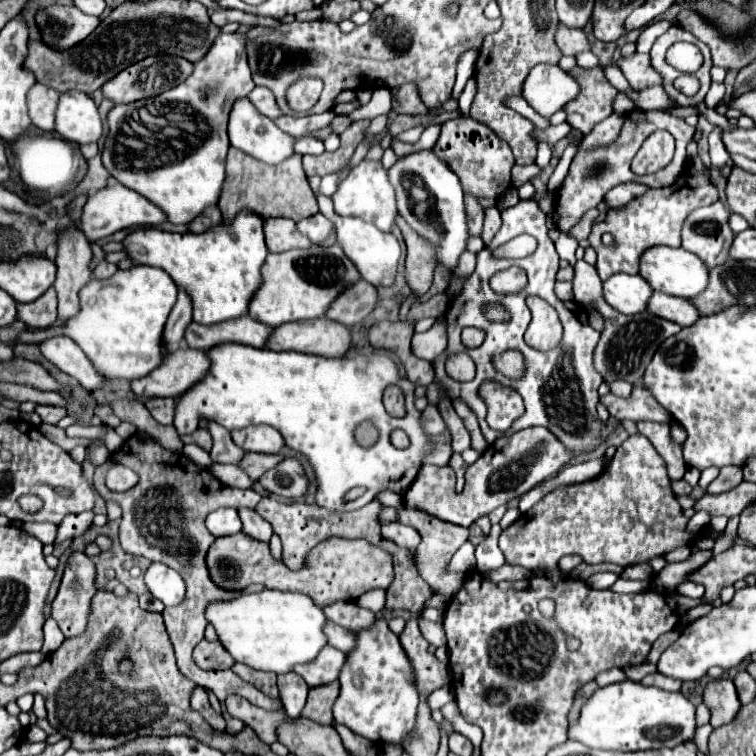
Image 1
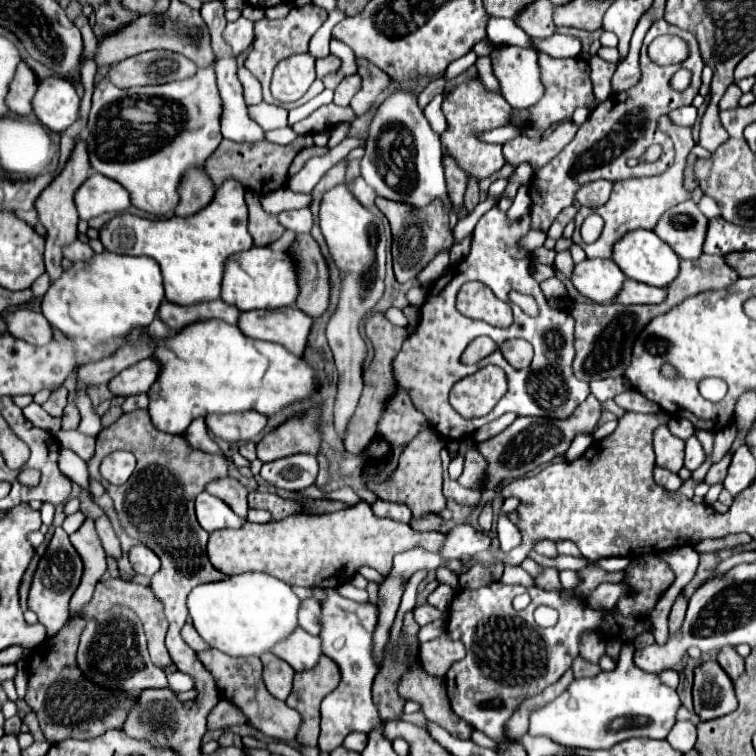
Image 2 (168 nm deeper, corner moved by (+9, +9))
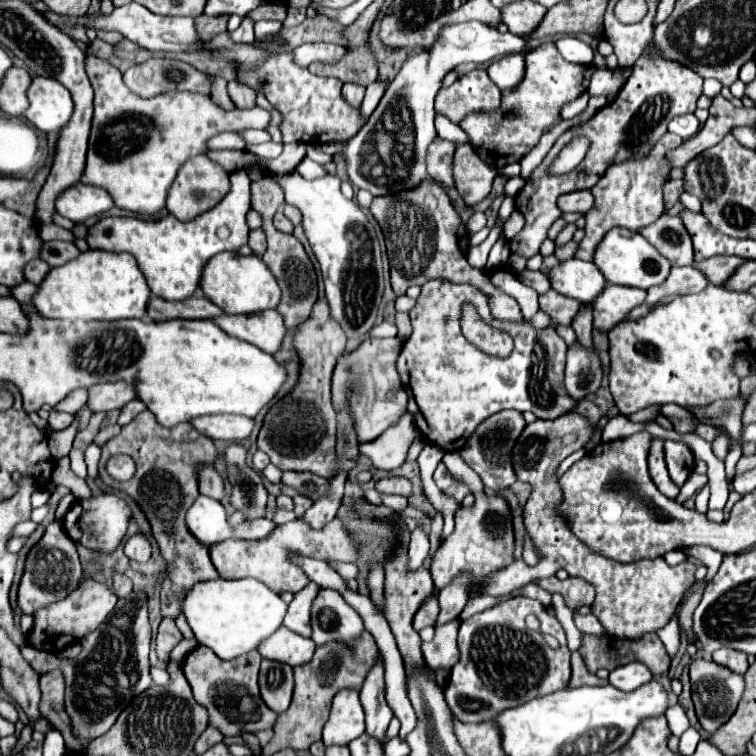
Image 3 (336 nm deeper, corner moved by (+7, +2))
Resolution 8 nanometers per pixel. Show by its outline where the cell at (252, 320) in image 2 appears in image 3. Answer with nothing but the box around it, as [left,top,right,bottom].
[211,310,287,354]

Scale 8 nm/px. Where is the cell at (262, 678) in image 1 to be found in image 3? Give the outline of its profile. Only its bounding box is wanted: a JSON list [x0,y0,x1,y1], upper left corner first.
[183,646,277,736]

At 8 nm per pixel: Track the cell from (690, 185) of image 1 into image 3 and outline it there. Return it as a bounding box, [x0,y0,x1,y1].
[575,132,683,260]

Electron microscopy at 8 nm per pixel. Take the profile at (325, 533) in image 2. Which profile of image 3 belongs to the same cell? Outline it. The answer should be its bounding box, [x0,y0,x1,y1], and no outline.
[211,518,357,594]

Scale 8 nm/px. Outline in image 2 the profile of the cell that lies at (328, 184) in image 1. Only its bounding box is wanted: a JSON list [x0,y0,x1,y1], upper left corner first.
[261,187,313,213]

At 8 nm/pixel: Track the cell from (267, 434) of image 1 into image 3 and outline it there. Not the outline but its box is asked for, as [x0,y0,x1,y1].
[189,414,253,442]

